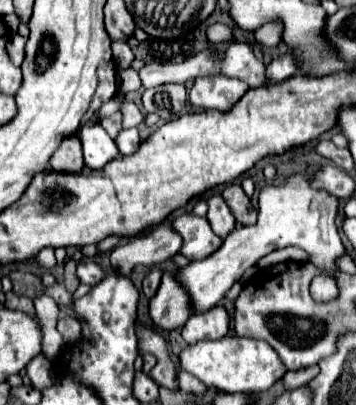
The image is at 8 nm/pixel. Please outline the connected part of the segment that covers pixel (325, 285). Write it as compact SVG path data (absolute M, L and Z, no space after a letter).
M322 274L318 278L314 278L312 286L310 286L312 294L314 294L314 300L316 302L326 302L334 296L338 296L338 288L336 288L336 282L334 278L330 278L328 274Z

